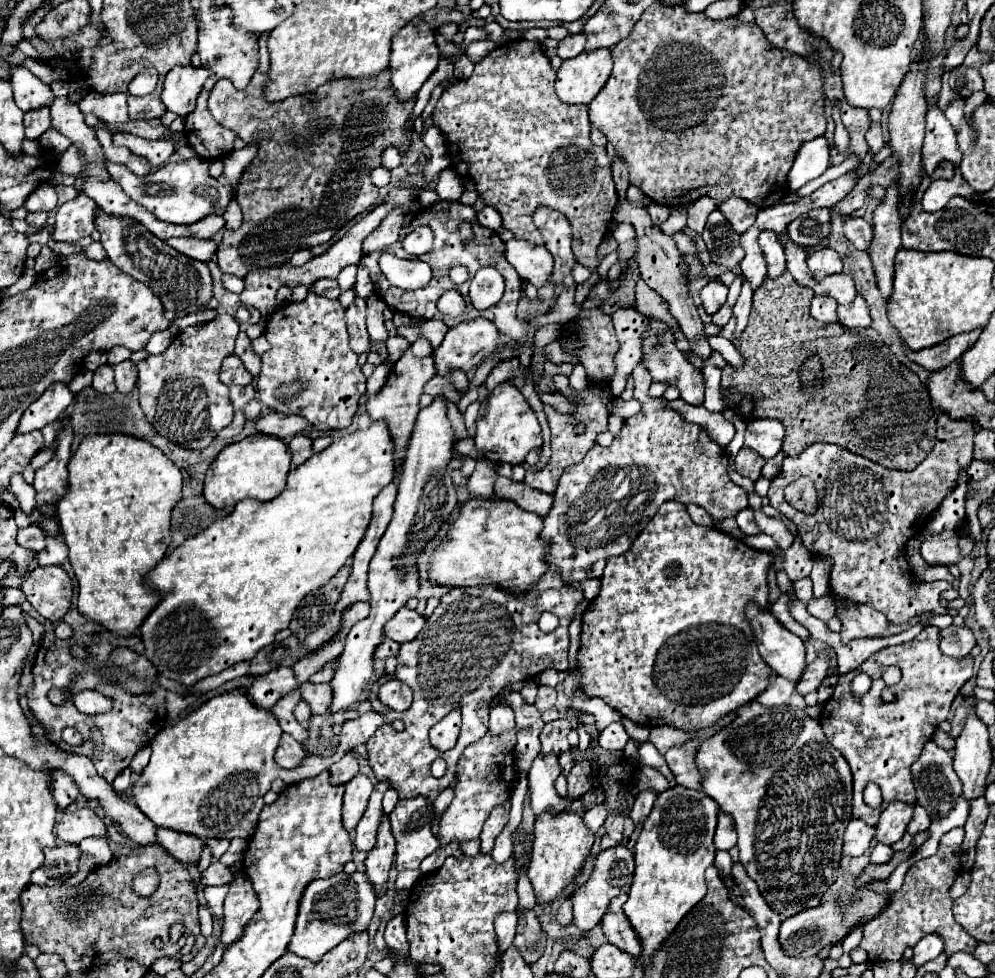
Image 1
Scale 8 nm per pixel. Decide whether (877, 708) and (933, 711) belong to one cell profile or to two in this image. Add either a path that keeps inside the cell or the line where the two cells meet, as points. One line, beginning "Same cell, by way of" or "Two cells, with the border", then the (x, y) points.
Same cell, by way of (909, 714), (930, 718)

